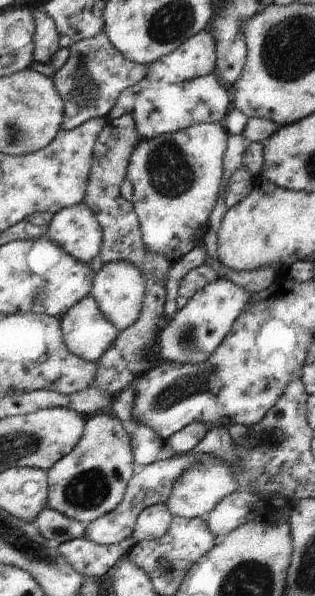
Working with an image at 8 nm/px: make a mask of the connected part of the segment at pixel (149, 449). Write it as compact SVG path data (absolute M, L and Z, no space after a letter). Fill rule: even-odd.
M136 420L135 422L138 424L138 427L136 431L130 435L130 446L134 463L140 468L161 459L164 440L146 425Z

